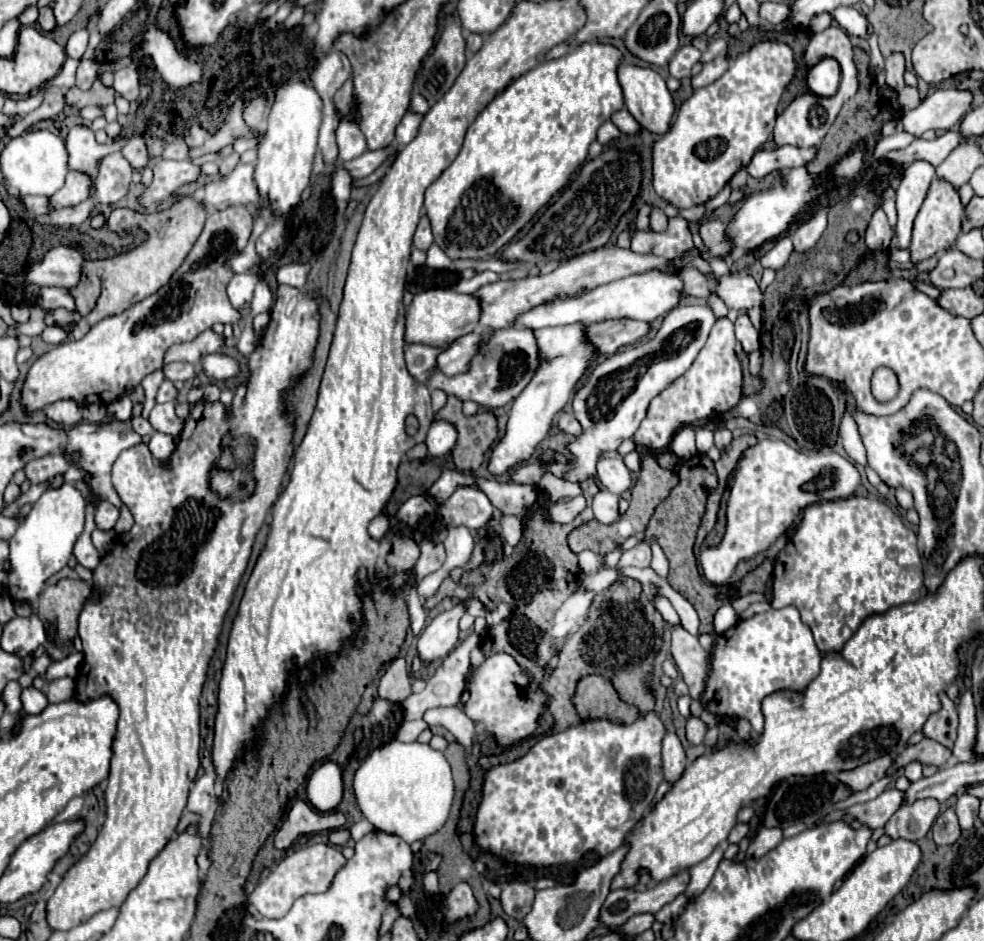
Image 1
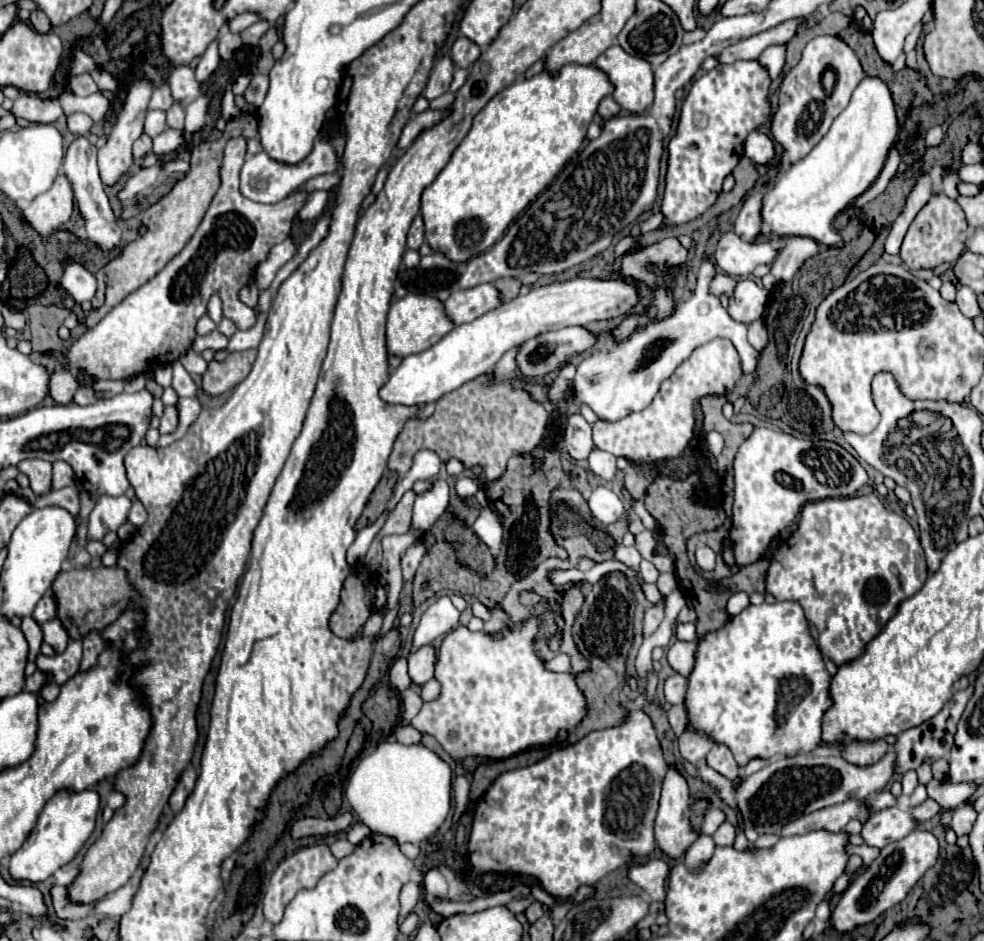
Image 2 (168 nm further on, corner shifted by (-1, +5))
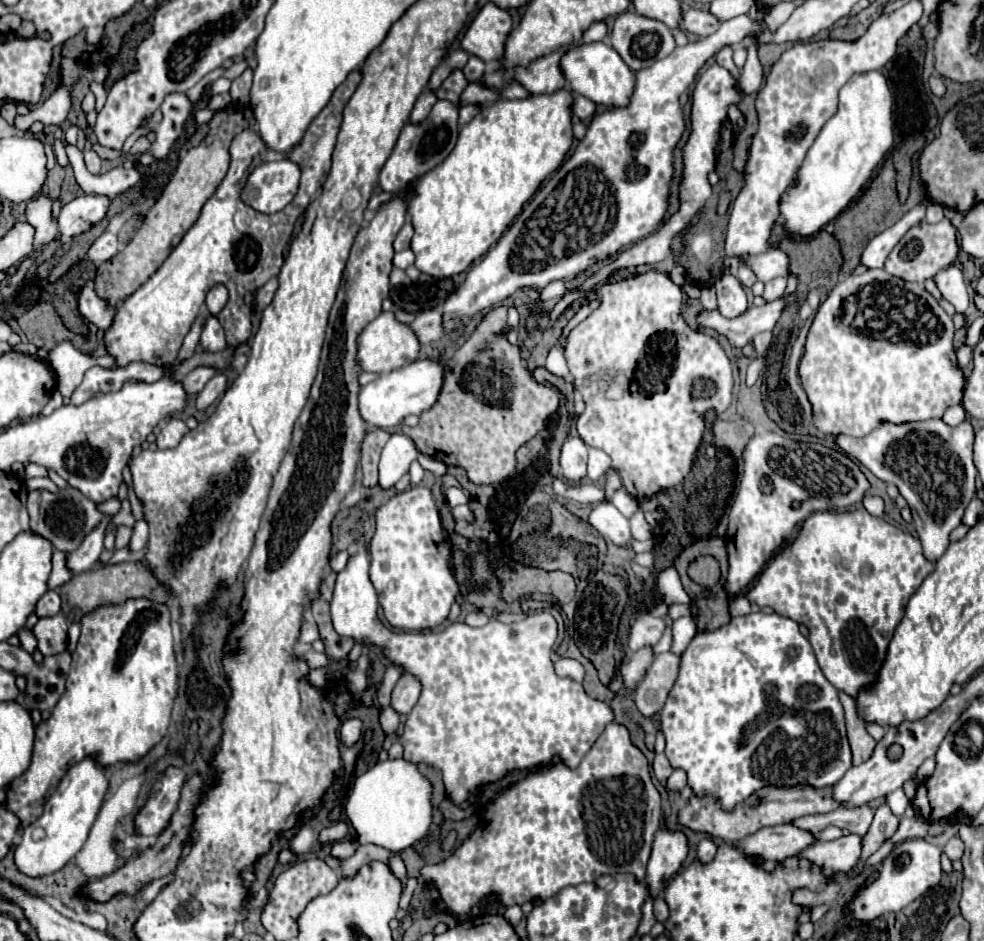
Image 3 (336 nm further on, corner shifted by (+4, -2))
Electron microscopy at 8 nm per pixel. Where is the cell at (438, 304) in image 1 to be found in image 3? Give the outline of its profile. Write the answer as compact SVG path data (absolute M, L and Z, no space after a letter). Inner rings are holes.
M380 313L358 335L356 359L358 359L358 365L362 371L370 371L370 373L380 375L380 373L396 371L396 369L404 367L406 363L414 361L418 357L418 351L420 351L420 343L416 339L416 335L412 335L412 329L408 325L398 323L392 313Z

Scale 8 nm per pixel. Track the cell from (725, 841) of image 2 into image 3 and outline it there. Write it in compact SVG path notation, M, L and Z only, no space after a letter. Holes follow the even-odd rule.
M702 839L698 849L696 849L696 857L700 863L710 863L716 855L716 845L710 839Z

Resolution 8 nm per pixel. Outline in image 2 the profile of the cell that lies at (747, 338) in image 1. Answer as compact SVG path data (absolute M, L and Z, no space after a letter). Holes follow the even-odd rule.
M745 278L737 284L733 298L729 300L729 316L737 322L751 324L761 318L765 304L769 300L769 292L763 286L757 286L753 280Z

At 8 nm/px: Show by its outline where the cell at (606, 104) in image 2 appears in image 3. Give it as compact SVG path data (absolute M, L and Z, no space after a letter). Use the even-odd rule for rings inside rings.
M574 95L572 99L572 113L580 117L582 121L588 121L596 111L596 105L590 99L584 99L582 95Z

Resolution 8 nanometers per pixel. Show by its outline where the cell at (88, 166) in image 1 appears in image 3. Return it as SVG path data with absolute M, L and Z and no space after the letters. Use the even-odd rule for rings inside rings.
M96 239L88 249L88 259L96 265L110 261L120 251L118 239Z

